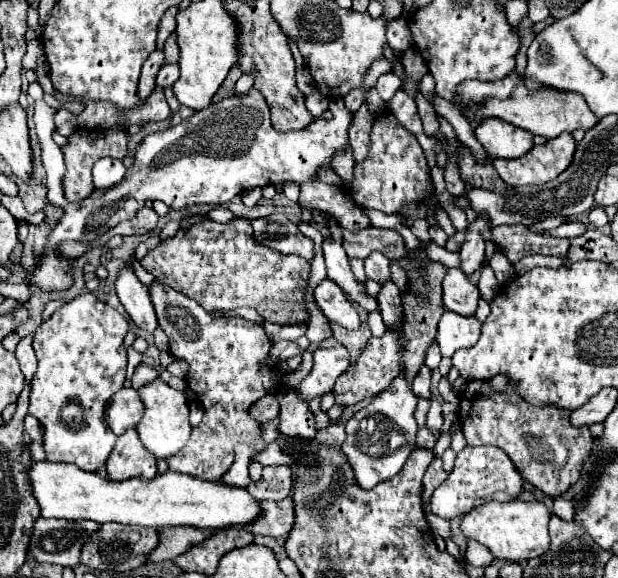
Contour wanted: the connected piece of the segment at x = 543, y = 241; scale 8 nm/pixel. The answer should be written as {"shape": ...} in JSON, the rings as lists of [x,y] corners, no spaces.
{"shape":[[[499,225],[493,229],[493,241],[503,247],[507,259],[517,263],[525,255],[543,253],[543,255],[559,255],[565,257],[569,249],[567,239],[551,239],[541,237],[541,233],[533,233],[521,225]]]}

